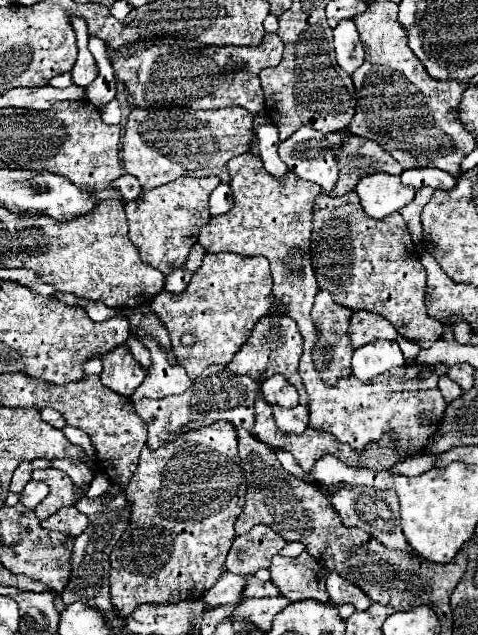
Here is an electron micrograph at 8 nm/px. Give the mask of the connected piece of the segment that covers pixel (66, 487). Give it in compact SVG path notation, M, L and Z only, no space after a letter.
M56 468L34 470L32 472L32 480L42 480L42 482L46 482L50 486L50 494L34 508L38 520L46 520L58 508L72 506L78 500L76 486L68 478L68 474L64 474L62 470L56 470Z

